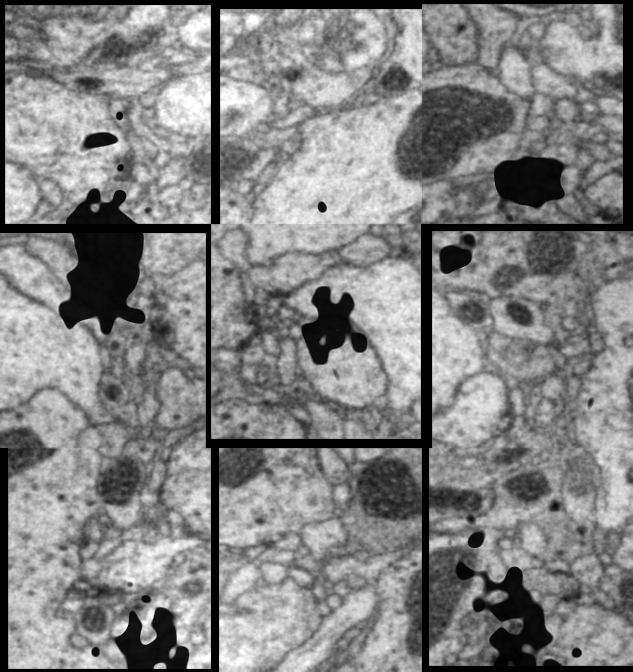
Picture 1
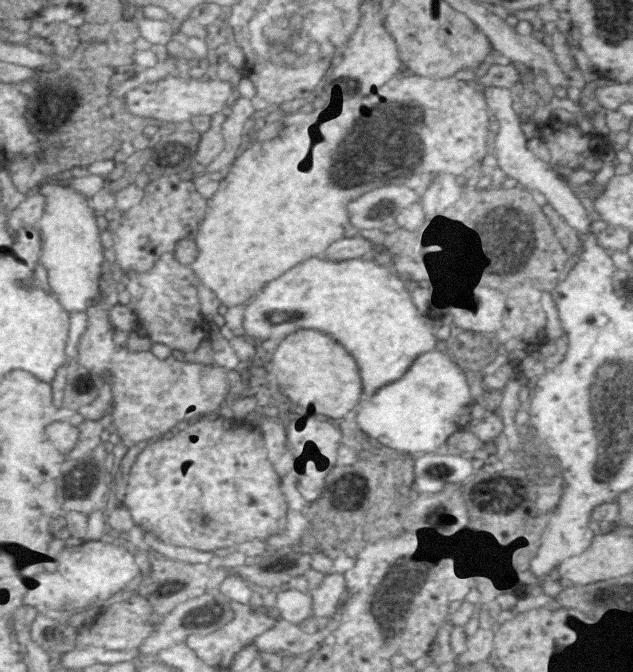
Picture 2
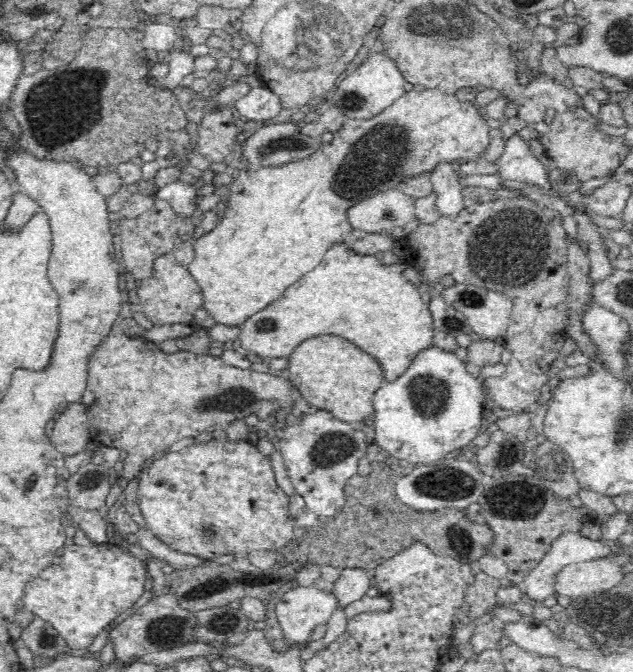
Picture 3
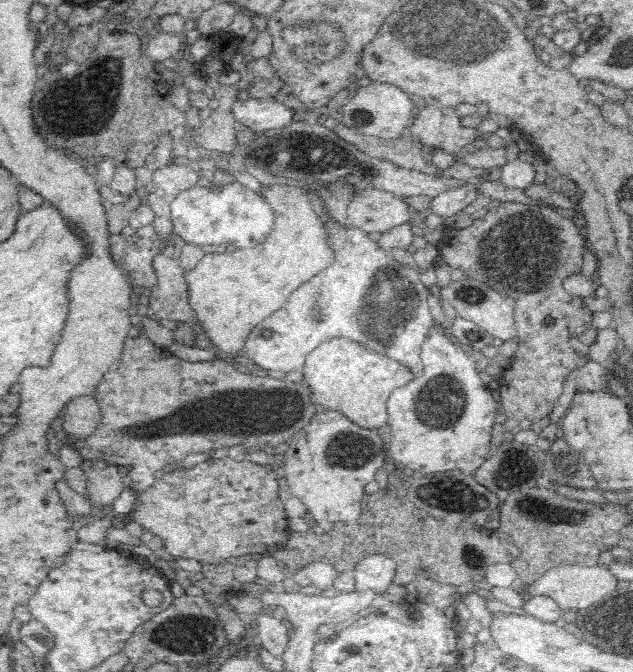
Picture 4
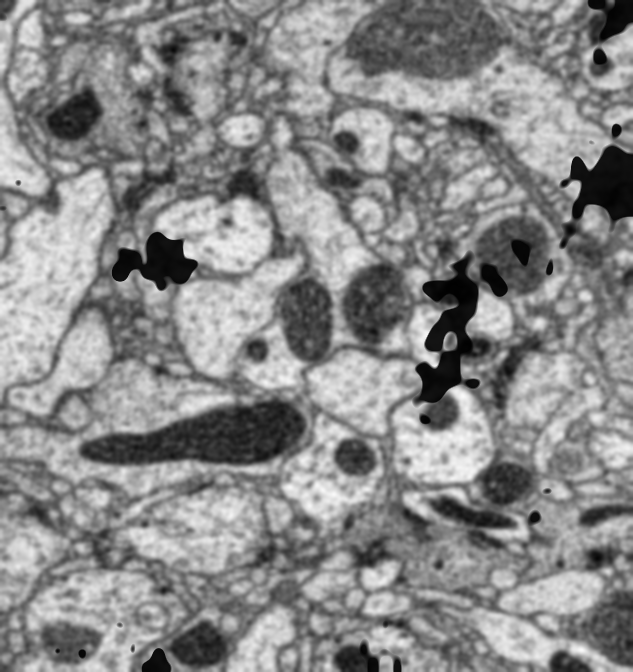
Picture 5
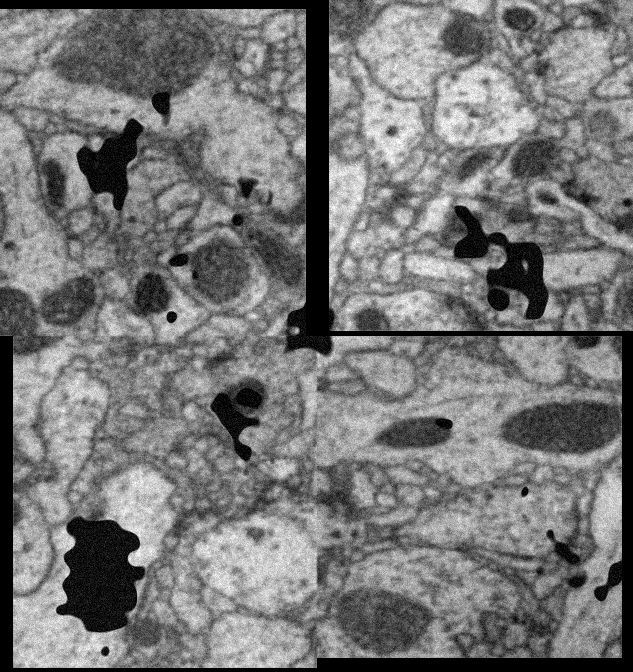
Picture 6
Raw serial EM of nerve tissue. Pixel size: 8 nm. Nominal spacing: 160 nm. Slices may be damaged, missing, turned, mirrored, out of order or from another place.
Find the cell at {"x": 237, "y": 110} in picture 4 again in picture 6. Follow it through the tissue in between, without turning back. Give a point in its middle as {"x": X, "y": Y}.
{"x": 273, "y": 560}

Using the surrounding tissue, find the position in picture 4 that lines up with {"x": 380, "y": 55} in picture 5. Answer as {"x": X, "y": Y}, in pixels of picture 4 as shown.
{"x": 406, "y": 53}

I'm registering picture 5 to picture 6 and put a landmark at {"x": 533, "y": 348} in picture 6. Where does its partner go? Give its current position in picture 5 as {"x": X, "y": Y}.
{"x": 212, "y": 370}

